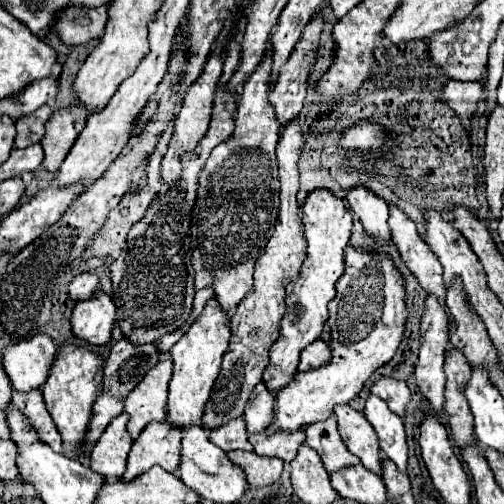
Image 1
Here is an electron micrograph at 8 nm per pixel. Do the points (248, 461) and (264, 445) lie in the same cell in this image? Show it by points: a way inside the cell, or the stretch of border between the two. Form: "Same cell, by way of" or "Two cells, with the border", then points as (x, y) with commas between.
Two cells, with the border (253, 451), (256, 454), (258, 454), (259, 457), (275, 458), (285, 463)

